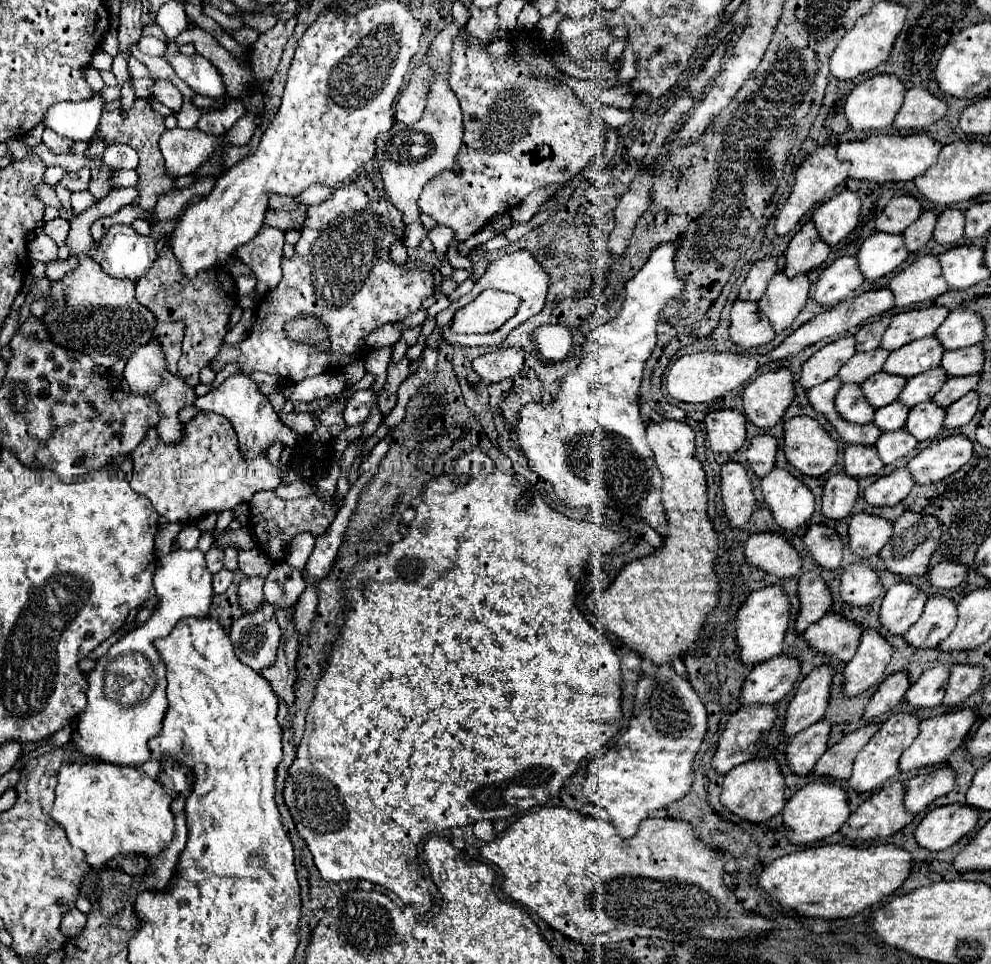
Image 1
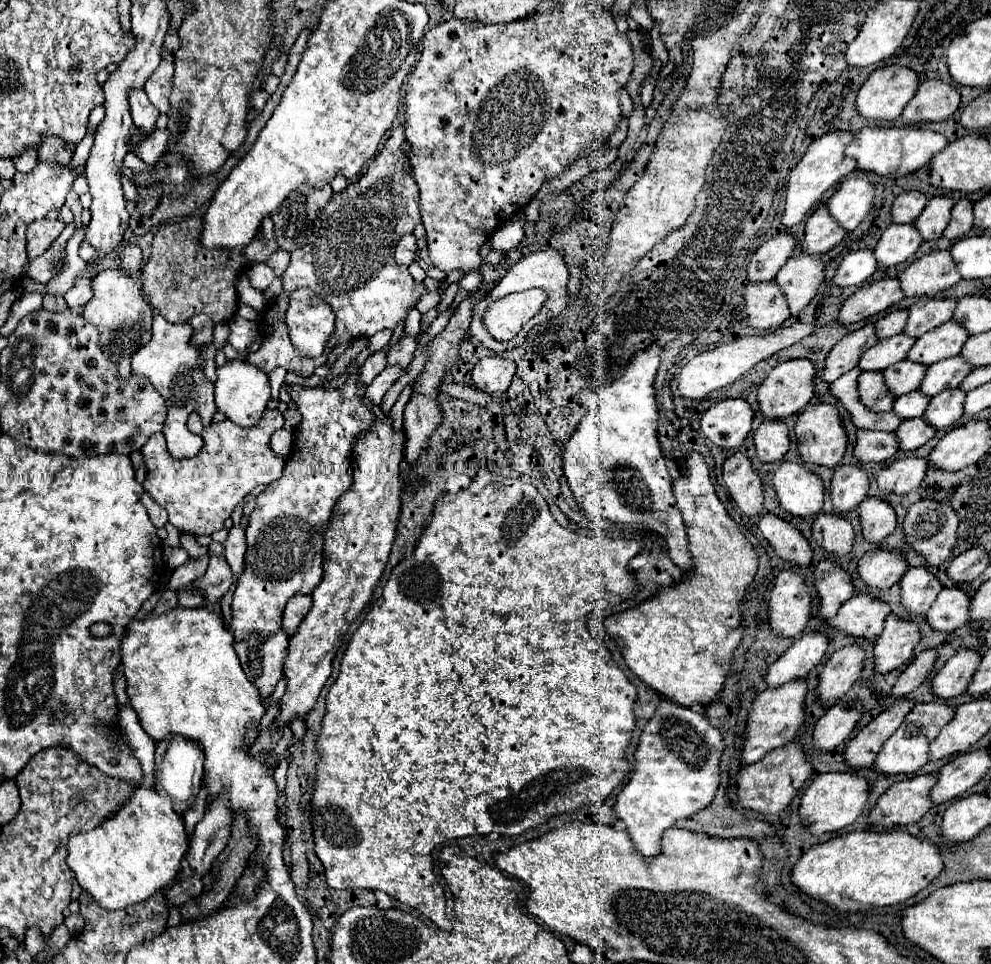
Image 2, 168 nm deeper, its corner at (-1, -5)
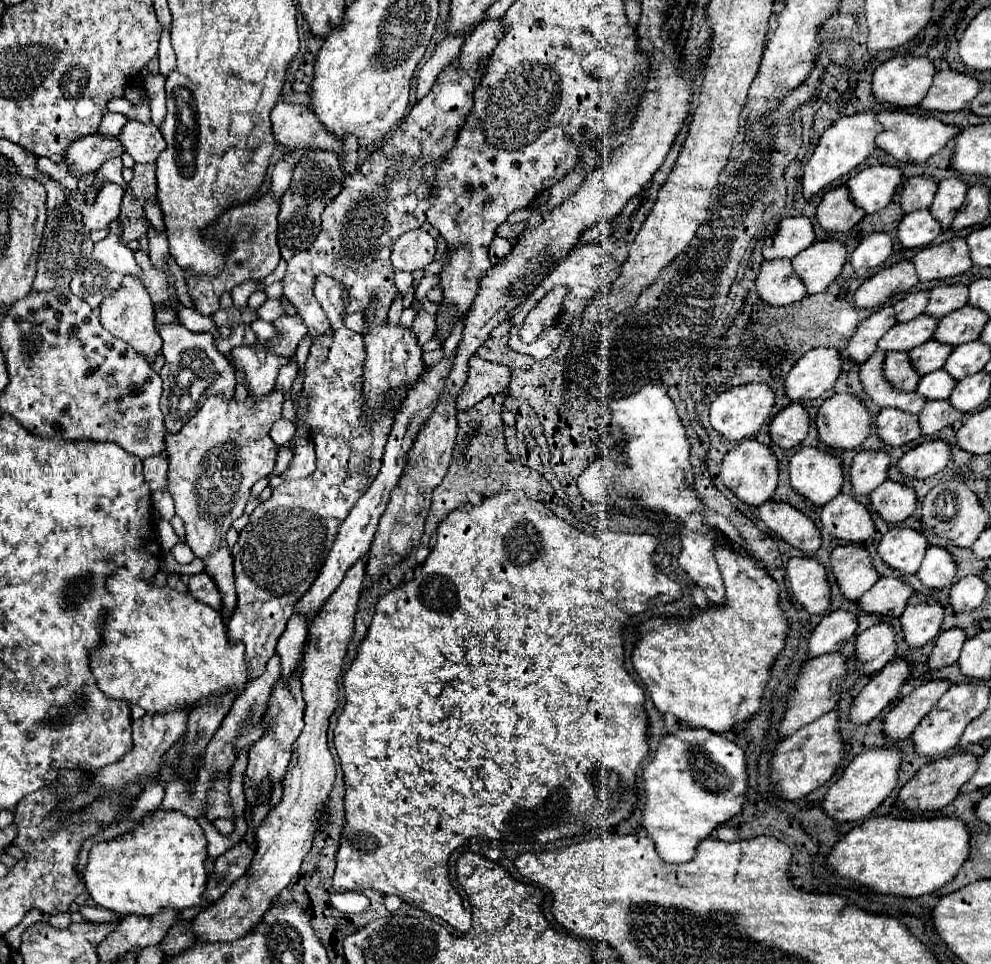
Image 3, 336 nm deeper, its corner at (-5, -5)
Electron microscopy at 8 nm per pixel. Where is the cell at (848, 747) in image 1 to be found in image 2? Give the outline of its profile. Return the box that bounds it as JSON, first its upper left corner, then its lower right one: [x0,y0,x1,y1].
[845,698,915,768]

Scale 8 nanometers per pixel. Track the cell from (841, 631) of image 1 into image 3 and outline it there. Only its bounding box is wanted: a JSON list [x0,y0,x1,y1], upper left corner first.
[859,578,913,616]

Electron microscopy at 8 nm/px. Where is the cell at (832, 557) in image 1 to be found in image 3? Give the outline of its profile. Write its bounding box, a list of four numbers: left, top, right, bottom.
[821,494,873,542]

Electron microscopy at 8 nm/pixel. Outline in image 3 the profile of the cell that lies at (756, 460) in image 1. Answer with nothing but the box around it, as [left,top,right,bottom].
[769,404,809,450]

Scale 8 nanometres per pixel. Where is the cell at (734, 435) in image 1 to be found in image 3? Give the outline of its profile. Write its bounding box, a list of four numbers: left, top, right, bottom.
[709,382,775,442]

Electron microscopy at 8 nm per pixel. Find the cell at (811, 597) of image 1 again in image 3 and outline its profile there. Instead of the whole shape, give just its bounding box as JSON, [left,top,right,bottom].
[831,544,879,602]

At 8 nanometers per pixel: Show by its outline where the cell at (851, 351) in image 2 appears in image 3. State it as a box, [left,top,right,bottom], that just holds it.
[847,306,895,366]

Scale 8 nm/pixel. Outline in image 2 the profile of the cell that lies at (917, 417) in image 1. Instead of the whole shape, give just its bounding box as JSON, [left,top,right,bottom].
[925,388,967,430]

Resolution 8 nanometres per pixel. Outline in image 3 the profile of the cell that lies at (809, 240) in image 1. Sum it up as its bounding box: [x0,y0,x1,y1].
[817,186,863,232]

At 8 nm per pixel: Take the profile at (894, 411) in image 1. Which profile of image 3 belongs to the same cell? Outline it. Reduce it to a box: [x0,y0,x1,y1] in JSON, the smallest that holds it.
[917,370,955,400]

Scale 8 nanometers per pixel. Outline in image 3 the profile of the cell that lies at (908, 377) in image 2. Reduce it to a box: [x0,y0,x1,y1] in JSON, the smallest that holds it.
[909,342,951,376]

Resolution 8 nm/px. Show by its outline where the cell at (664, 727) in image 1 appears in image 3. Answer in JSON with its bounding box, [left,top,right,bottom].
[641,724,747,864]

